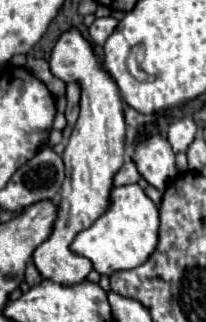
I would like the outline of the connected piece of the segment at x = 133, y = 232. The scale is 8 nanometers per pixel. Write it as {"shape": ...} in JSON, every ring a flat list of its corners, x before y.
{"shape":[[127,184,113,188,109,210,99,216,87,230,79,232,71,244,71,250,93,262,99,274,113,274,117,270,131,270,141,266,157,248,159,212,153,200,143,192,139,184]]}

